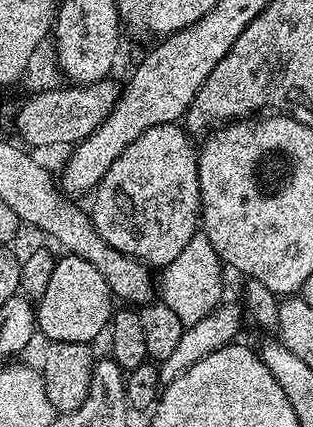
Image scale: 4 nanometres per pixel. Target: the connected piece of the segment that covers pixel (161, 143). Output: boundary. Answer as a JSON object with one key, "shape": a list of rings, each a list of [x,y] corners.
{"shape":[[[178,123],[153,126],[141,134],[129,146],[125,146],[122,154],[109,166],[105,178],[96,186],[93,193],[89,215],[97,234],[105,238],[113,250],[121,250],[134,260],[148,266],[165,266],[185,250],[189,238],[193,238],[201,224],[199,207],[199,175],[197,166],[199,158],[196,145],[191,145],[192,137],[186,127]]]}

